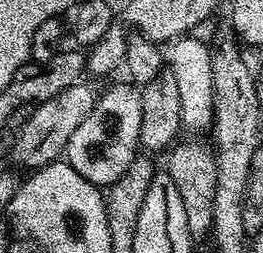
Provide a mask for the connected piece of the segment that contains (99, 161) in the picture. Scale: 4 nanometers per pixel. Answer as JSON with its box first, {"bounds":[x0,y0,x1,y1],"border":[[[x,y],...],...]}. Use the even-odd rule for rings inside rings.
{"bounds":[65,85,144,188],"border":[[[129,85],[110,86],[106,91],[103,89],[98,95],[98,103],[92,108],[92,112],[88,112],[88,117],[80,124],[80,128],[72,132],[72,140],[68,140],[66,145],[65,161],[69,162],[72,168],[76,168],[80,176],[84,176],[99,188],[106,188],[117,183],[121,179],[118,177],[133,164],[134,153],[139,153],[140,150],[138,137],[140,136],[140,110],[144,95],[138,91],[141,89],[137,85]]]}

